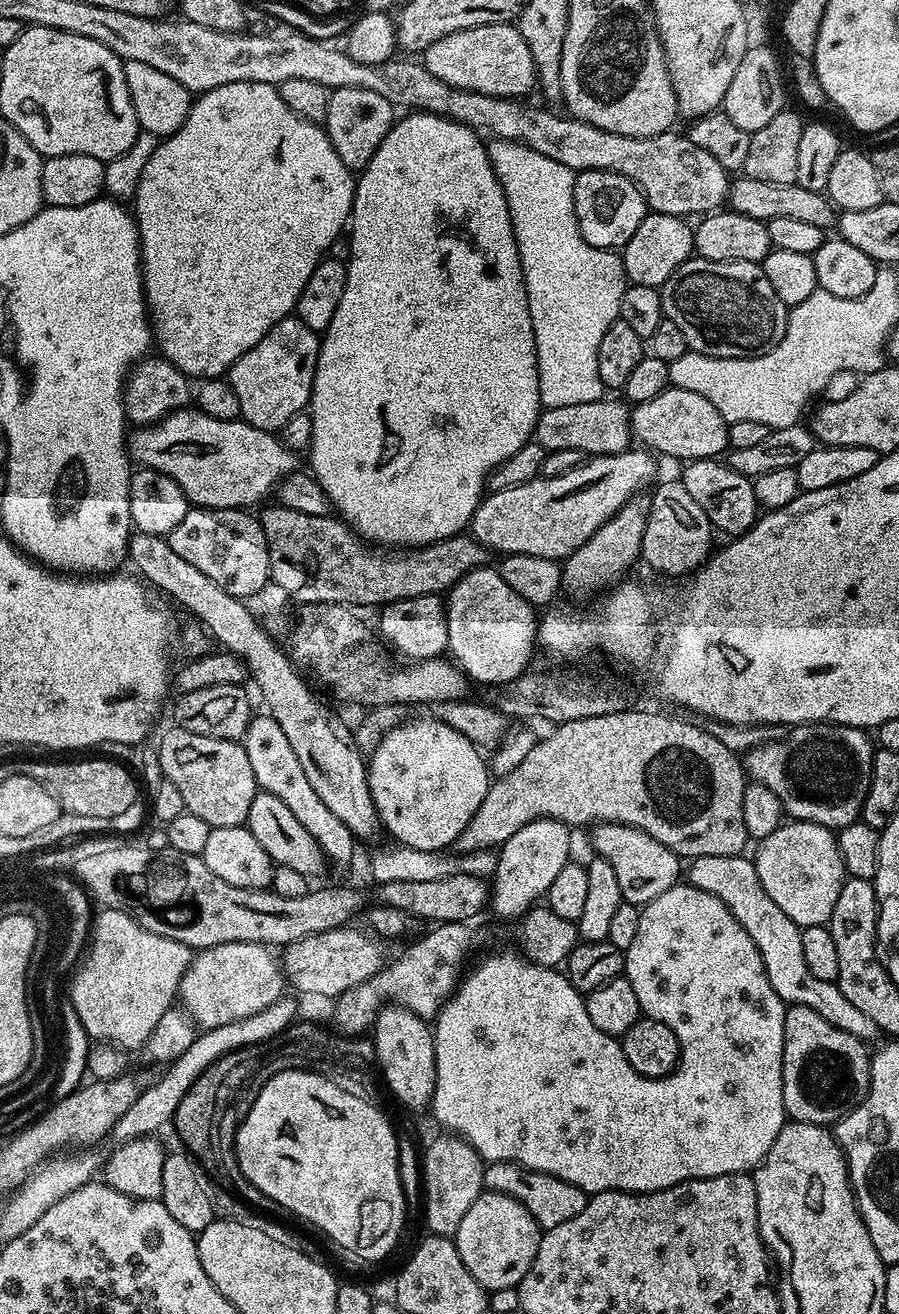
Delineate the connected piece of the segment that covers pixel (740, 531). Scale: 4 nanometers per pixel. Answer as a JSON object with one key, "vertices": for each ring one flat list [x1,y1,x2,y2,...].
{"vertices":[[720,458,710,460,689,460,683,465,682,483,686,494,702,506,706,518,717,533,725,532,725,537,735,538,749,532,758,519,758,505,752,480,738,474,736,470]]}

